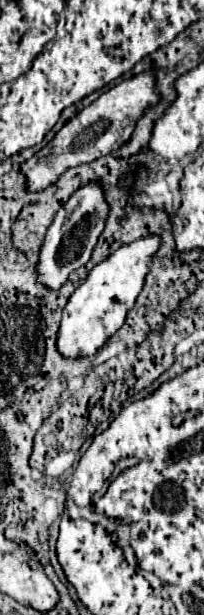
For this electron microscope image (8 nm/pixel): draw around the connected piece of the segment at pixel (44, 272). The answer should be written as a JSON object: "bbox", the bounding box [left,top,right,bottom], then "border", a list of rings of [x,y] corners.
{"bbox":[35,181,107,291],"border":[[[93,181],[77,189],[69,197],[69,201],[57,211],[51,227],[45,233],[45,239],[39,251],[39,261],[35,265],[37,281],[49,289],[55,289],[55,291],[61,289],[61,285],[69,279],[69,275],[89,261],[91,251],[97,243],[97,237],[101,235],[105,227],[105,217],[107,217],[107,203],[103,197],[103,187],[97,181]]]}

